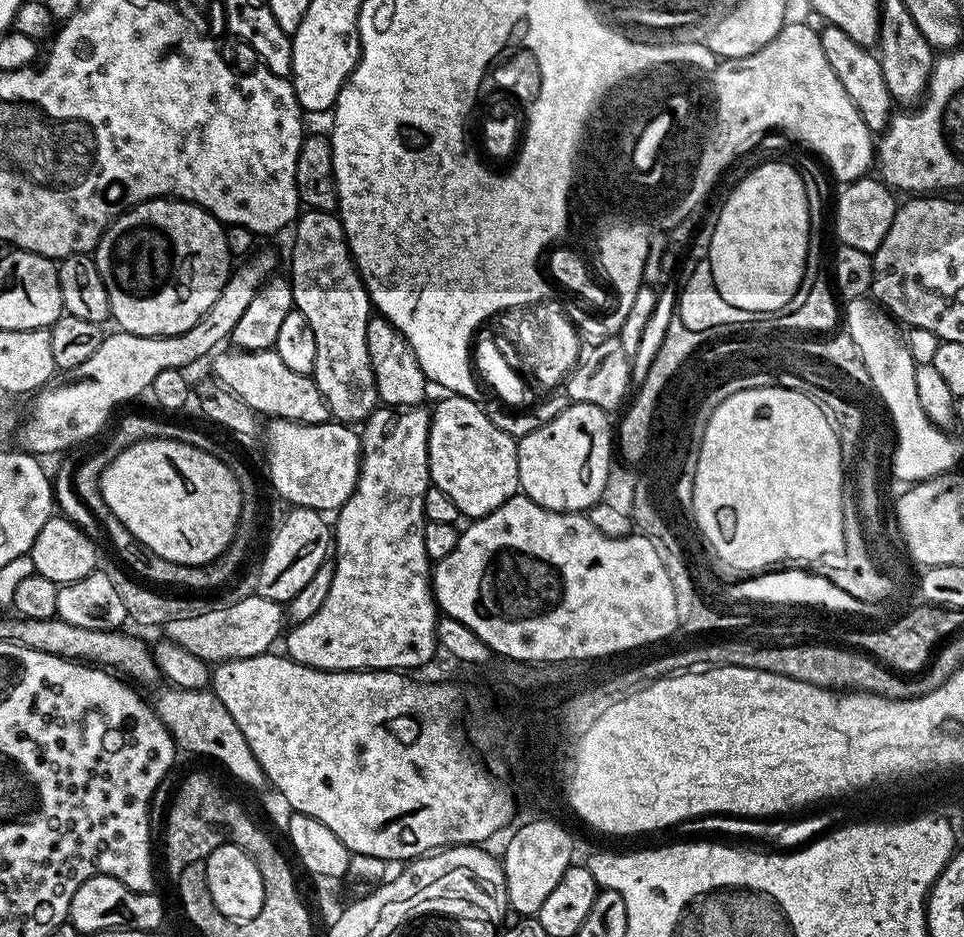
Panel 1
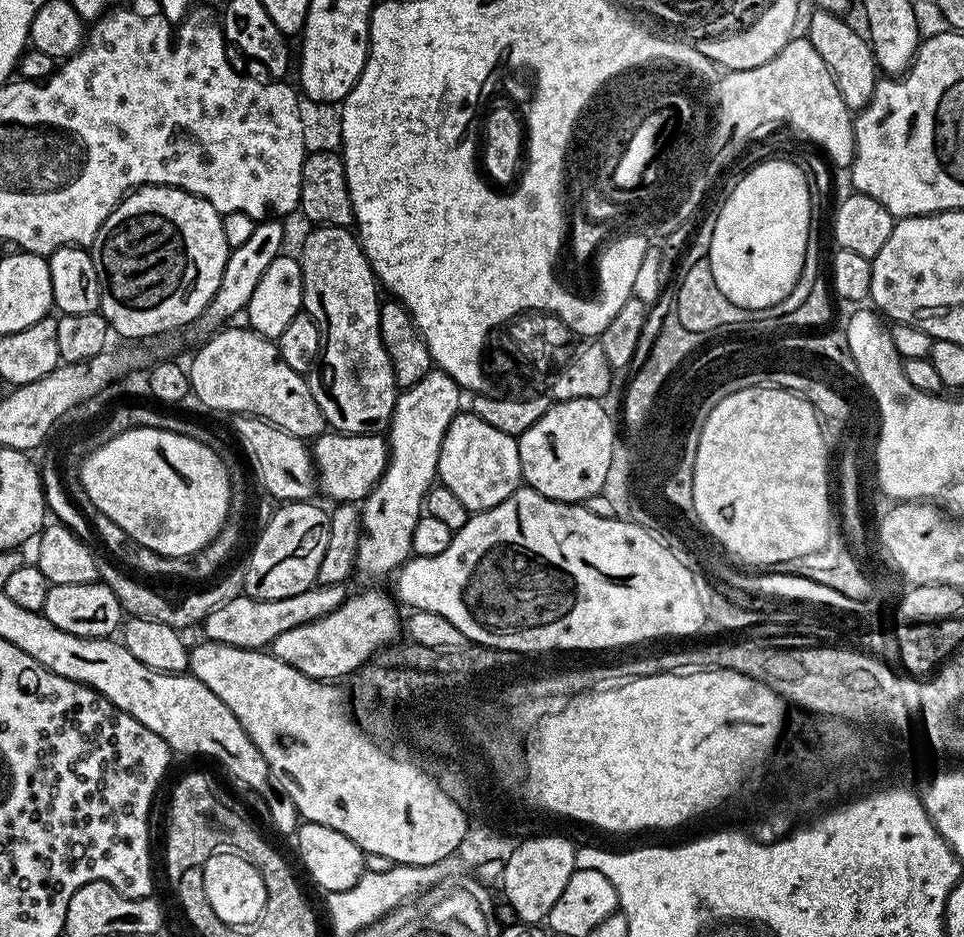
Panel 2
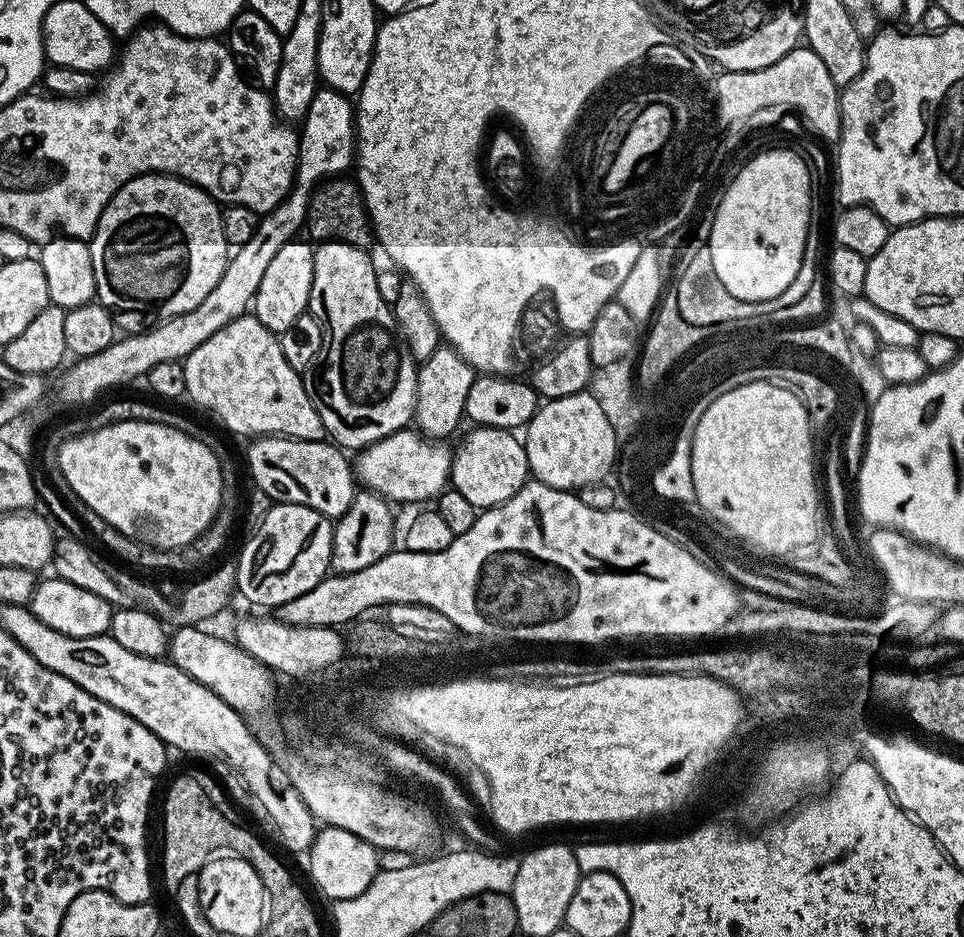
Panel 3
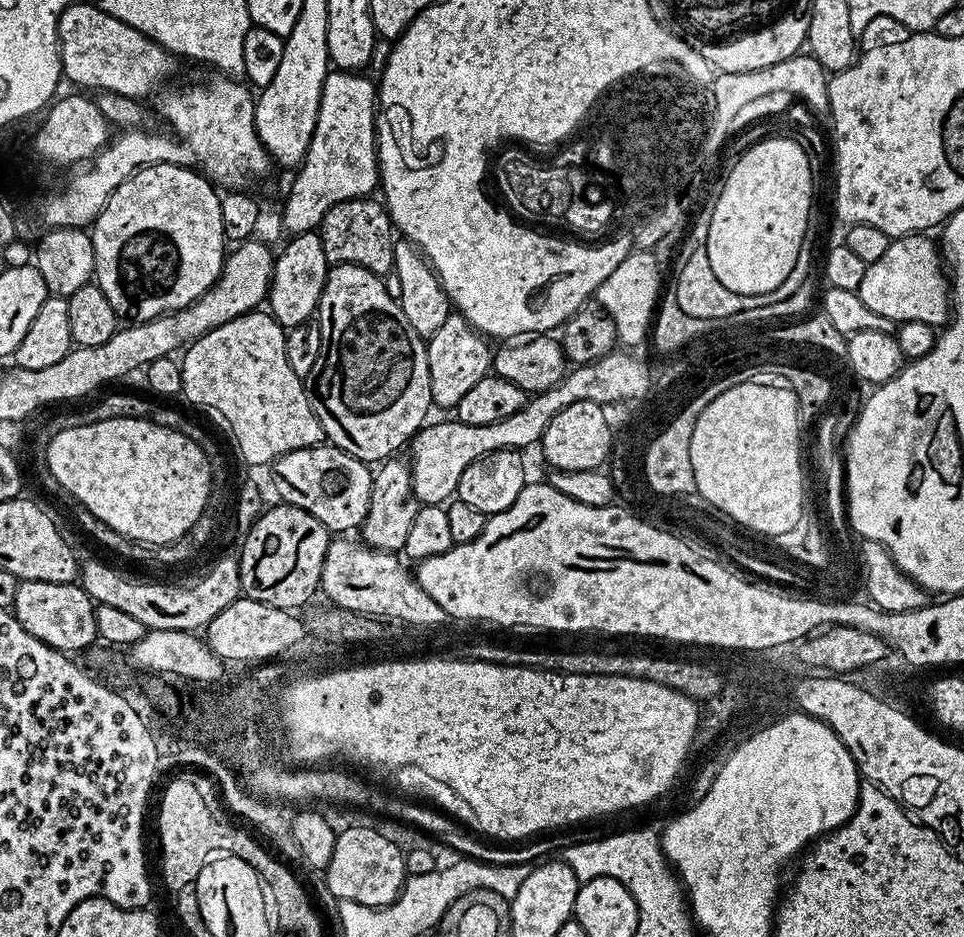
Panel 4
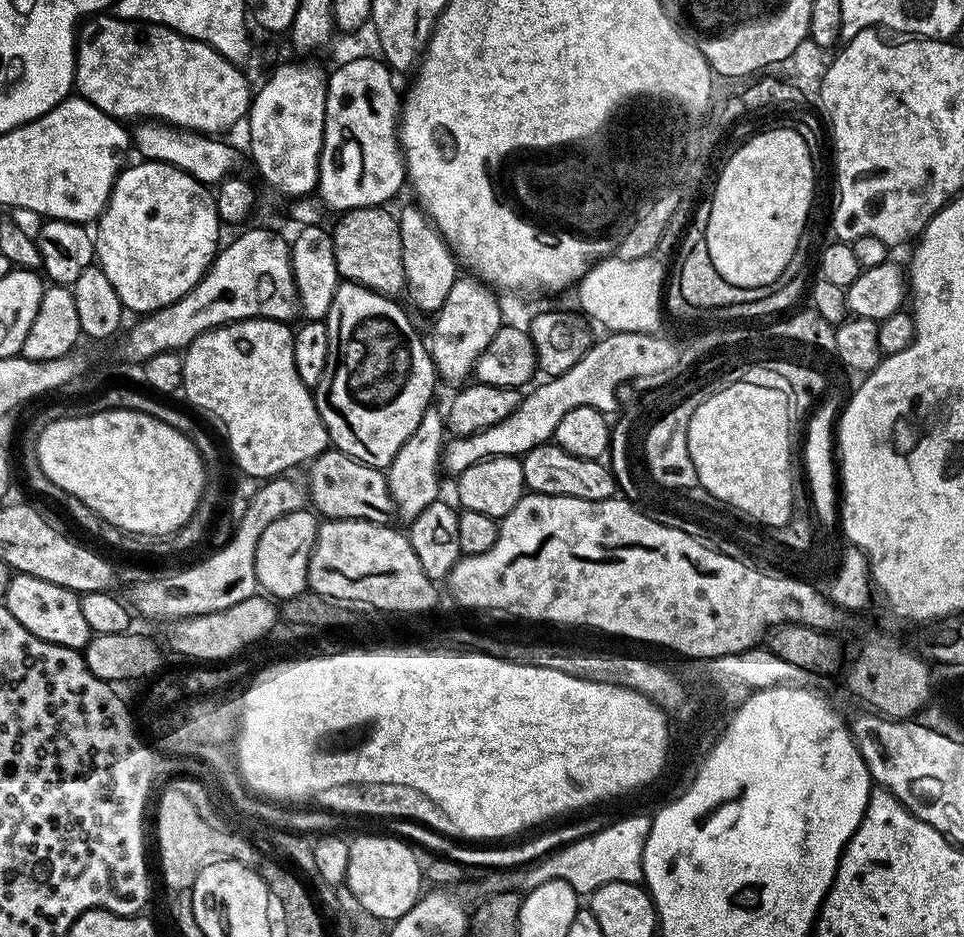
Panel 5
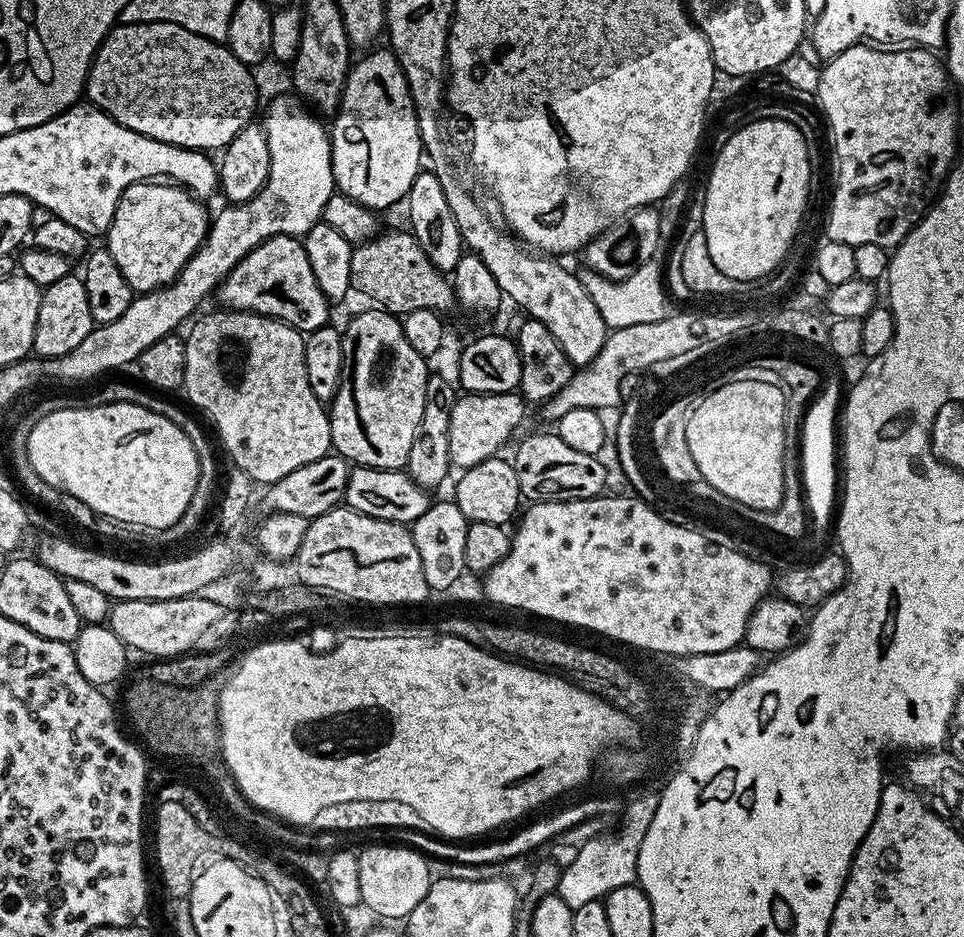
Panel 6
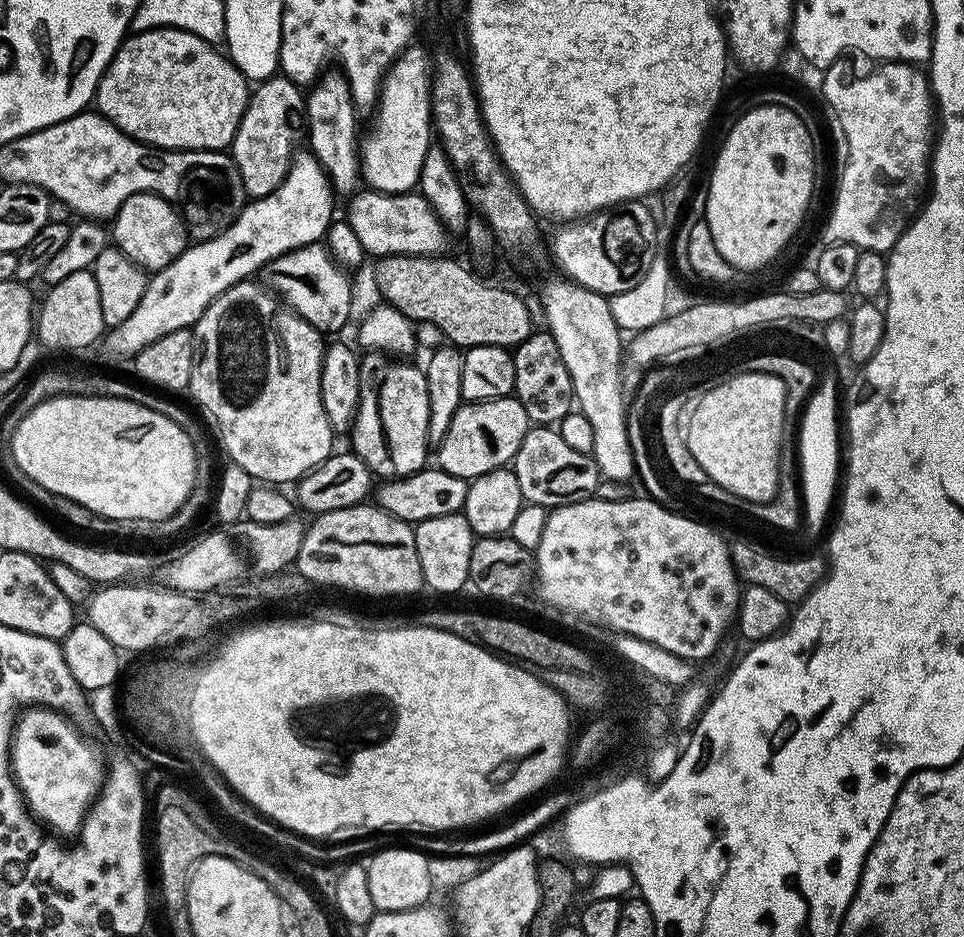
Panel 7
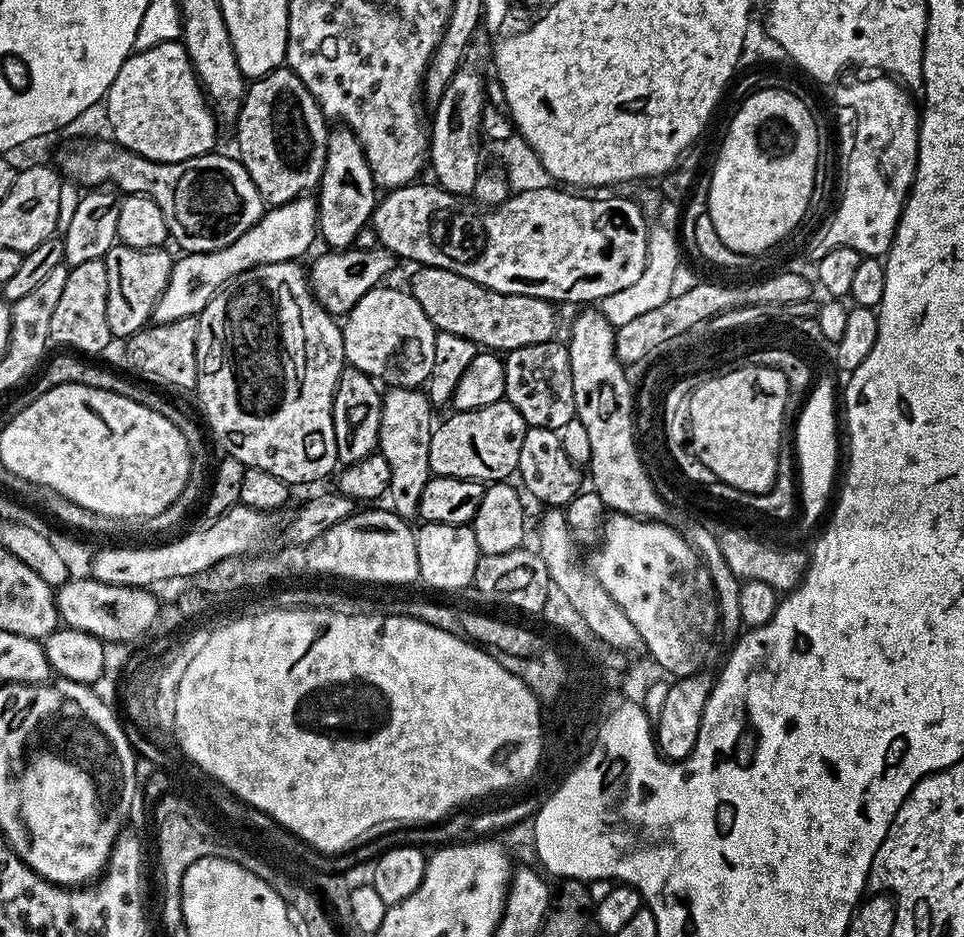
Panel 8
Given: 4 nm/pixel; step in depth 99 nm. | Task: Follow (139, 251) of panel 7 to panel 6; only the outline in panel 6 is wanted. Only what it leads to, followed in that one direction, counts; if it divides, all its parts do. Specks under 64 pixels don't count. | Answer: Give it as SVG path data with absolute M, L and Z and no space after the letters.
M145 182L125 190L108 227L106 247L133 293L153 292L171 284L190 262L210 223L210 212L200 204L187 188L171 182Z

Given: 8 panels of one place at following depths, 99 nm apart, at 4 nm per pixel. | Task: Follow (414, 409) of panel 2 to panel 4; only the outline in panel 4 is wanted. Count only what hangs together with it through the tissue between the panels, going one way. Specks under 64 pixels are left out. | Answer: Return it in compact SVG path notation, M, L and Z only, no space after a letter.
M449 314L446 322L442 322L440 329L434 330L434 334L427 337L426 343L428 346L428 365L430 366L430 394L433 405L437 409L440 407L455 410L458 402L462 402L463 396L477 382L482 382L484 376L489 375L494 355L493 349L491 347L488 349L489 341L468 323L465 316L459 314Z

